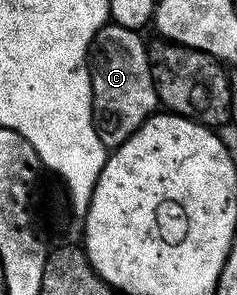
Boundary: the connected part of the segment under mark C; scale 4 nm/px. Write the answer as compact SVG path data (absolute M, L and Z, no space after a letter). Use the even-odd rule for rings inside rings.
M105 23L96 33L90 50L90 72L92 74L92 100L95 108L104 113L112 112L116 117L96 117L98 139L105 147L126 143L130 135L142 127L145 117L158 109L156 81L152 78L150 49L139 32L121 25ZM124 116L124 117L120 117Z

